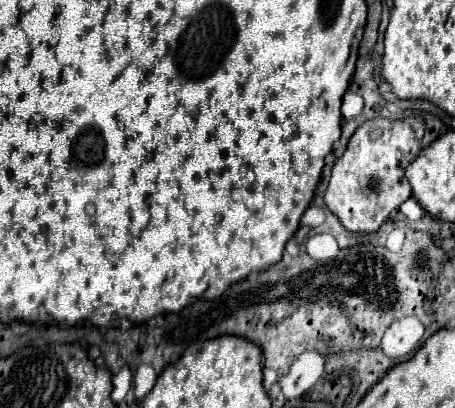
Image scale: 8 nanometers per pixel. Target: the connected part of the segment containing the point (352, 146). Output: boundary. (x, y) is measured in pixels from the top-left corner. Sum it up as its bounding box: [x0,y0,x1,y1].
[324,116,424,234]

